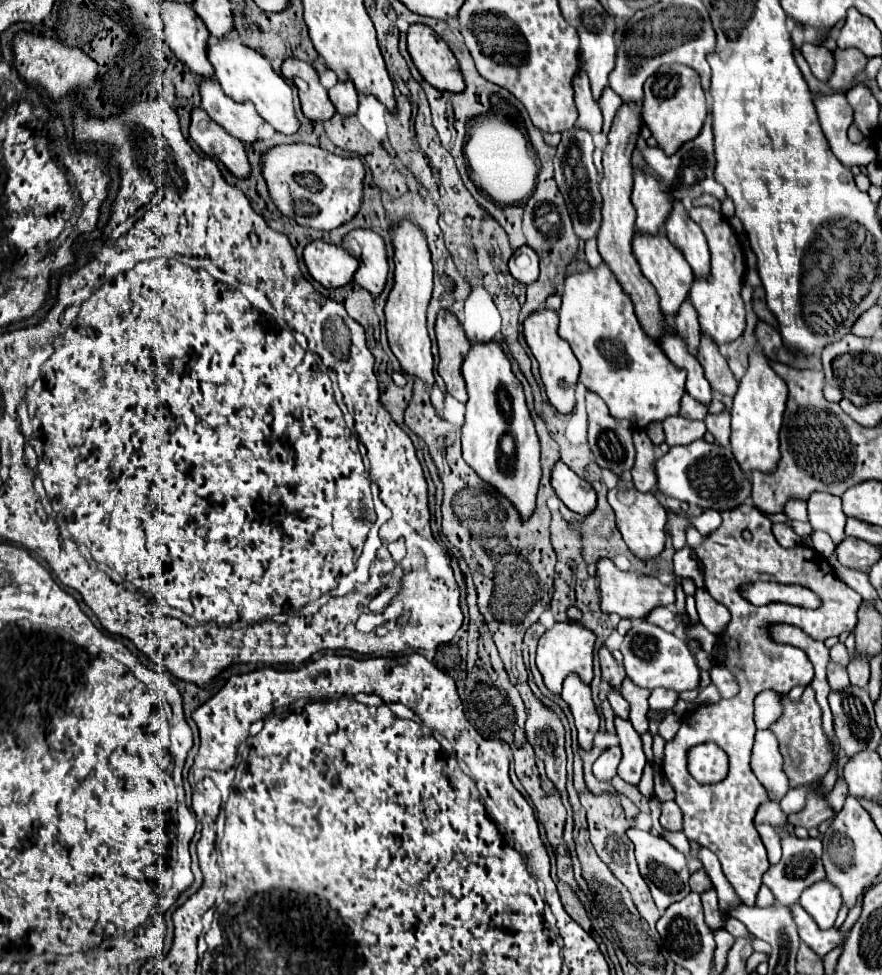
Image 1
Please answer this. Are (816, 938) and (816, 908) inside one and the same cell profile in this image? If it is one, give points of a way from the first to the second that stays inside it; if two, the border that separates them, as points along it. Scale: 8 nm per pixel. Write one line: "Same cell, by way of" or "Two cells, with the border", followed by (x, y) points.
Two cells, with the border (798, 903), (805, 909), (805, 912), (807, 912), (807, 914), (809, 914), (809, 916), (811, 916), (811, 918), (823, 930), (830, 930), (833, 927)

